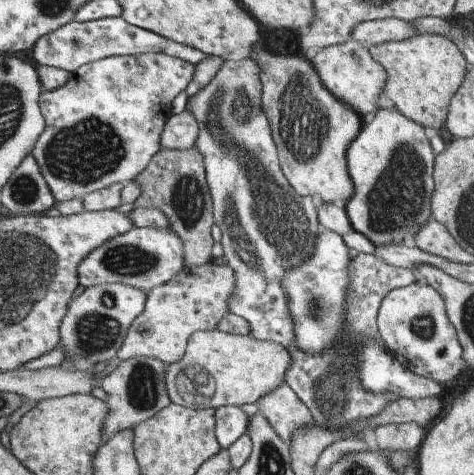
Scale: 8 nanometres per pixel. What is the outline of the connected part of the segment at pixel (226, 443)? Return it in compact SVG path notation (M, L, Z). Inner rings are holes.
M239 406L215 409L215 438L220 449L232 449L233 442L246 434L249 416Z

